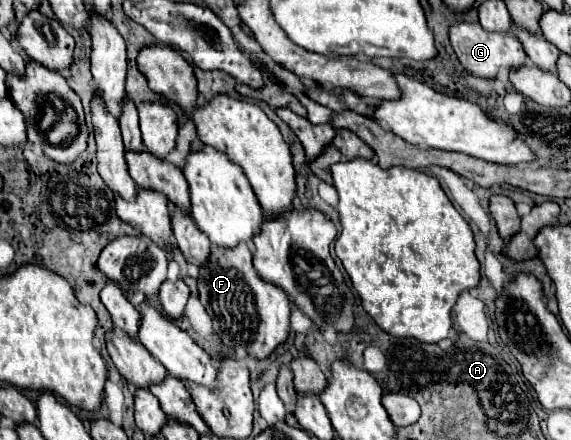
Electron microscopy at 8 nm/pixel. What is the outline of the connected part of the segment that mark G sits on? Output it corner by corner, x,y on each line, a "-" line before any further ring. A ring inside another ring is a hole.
460,22
454,24
450,28
450,44
460,60
460,64
464,66
466,72
470,72
472,76
480,76
480,78
494,78
498,74
500,68
522,68
528,64
528,56
522,48
522,42
516,40
512,34
492,34
482,30
480,24
470,24
470,22

